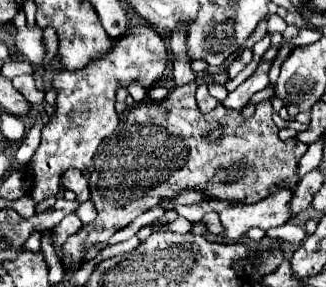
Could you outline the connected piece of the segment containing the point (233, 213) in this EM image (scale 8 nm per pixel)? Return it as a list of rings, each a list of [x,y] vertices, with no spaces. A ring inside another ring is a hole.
[[[279,189],[275,195],[261,199],[253,205],[237,205],[221,213],[221,223],[225,225],[223,239],[225,243],[239,241],[251,227],[261,227],[267,231],[269,227],[279,227],[291,217],[291,199],[293,191]]]

